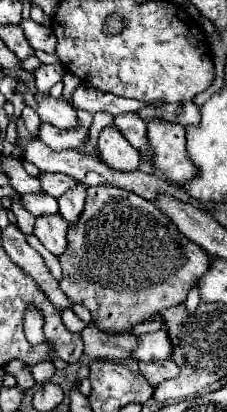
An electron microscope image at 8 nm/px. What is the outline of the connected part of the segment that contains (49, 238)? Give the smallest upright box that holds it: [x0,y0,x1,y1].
[34,213,68,257]

